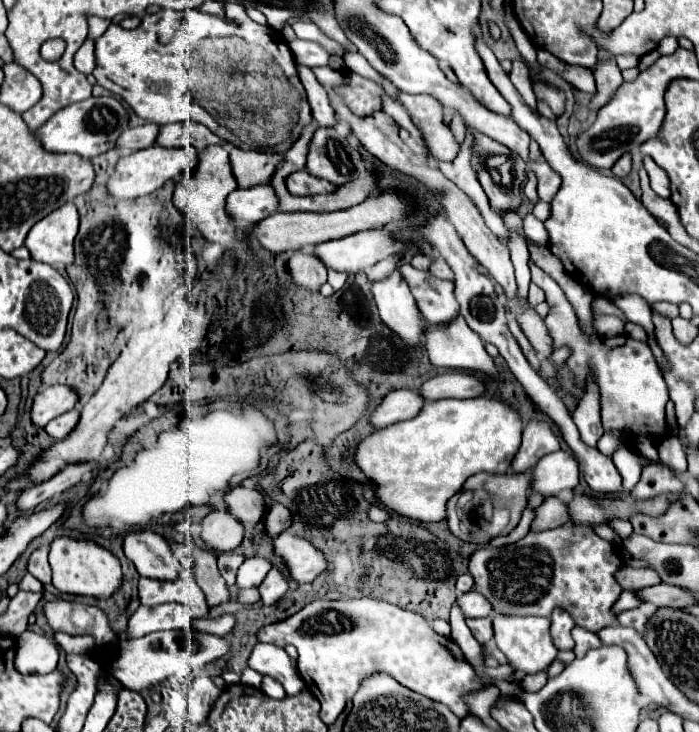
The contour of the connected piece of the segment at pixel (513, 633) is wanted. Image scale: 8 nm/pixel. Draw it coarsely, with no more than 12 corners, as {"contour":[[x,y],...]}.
{"contour":[[495,615],[497,647],[533,675],[557,657],[549,617]]}

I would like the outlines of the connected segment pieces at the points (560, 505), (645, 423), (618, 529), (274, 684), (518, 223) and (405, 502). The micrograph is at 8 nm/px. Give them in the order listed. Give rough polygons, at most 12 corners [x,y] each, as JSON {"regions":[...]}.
{"regions":[[[557,495],[537,507],[533,531],[565,525],[569,521],[565,505]],[[533,261],[545,325],[581,381],[595,371],[605,429],[667,431],[669,391],[649,345],[583,335],[561,287]],[[623,517],[607,521],[609,527],[623,539],[629,537],[631,523]],[[263,677],[261,691],[271,699],[283,699],[287,693],[273,677]],[[516,212],[501,216],[509,230],[522,235],[525,243],[531,239],[525,235],[523,220]],[[427,401],[355,453],[377,499],[441,521],[475,473],[511,471],[523,419]]]}

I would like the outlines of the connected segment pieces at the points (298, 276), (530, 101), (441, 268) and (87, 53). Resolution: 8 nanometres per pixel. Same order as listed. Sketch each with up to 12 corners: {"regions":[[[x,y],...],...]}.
{"regions":[[[305,249],[295,251],[289,269],[295,283],[319,291],[325,263]],[[521,59],[513,61],[511,81],[535,109],[533,79]],[[437,259],[431,269],[435,277],[453,281],[453,271],[445,259]],[[93,41],[75,53],[75,67],[89,75],[95,65]]]}

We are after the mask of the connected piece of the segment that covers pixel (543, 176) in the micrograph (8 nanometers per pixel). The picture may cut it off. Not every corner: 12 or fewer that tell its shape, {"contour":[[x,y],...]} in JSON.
{"contour":[[529,163],[539,199],[551,201],[561,179],[545,163]]}

